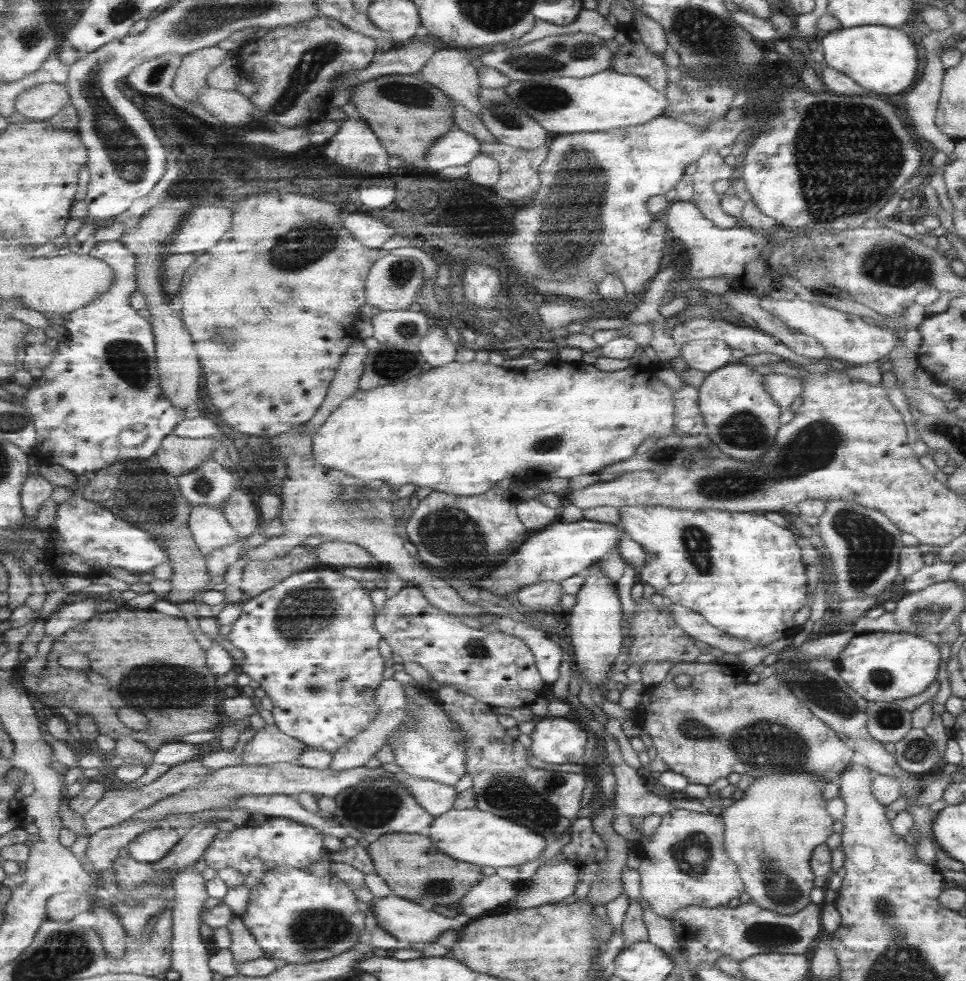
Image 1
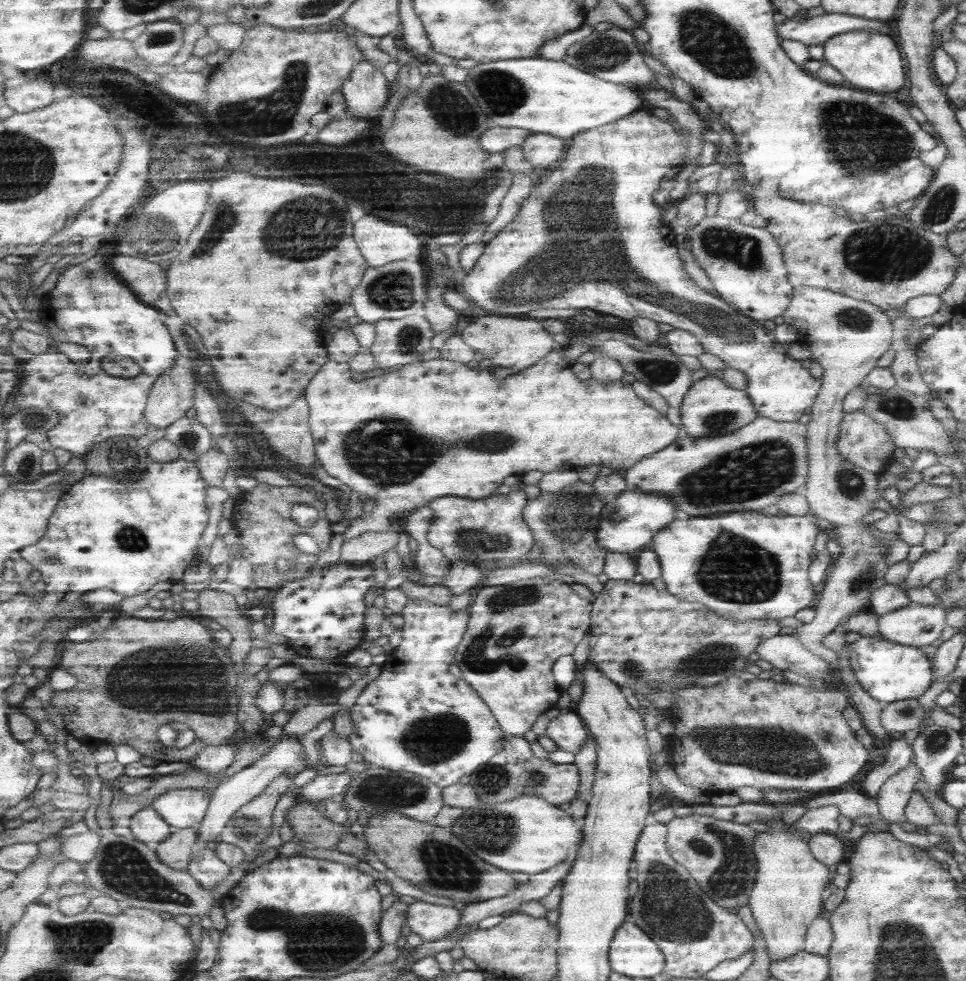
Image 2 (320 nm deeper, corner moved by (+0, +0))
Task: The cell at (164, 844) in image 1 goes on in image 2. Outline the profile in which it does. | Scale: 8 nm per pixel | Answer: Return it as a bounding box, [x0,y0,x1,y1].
[129,807,173,846]

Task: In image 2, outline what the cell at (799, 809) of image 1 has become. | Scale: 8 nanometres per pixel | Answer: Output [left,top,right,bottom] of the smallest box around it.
[747,827,832,963]

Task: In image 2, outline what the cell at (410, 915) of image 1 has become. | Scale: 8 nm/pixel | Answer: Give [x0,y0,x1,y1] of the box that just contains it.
[406,901,462,942]

